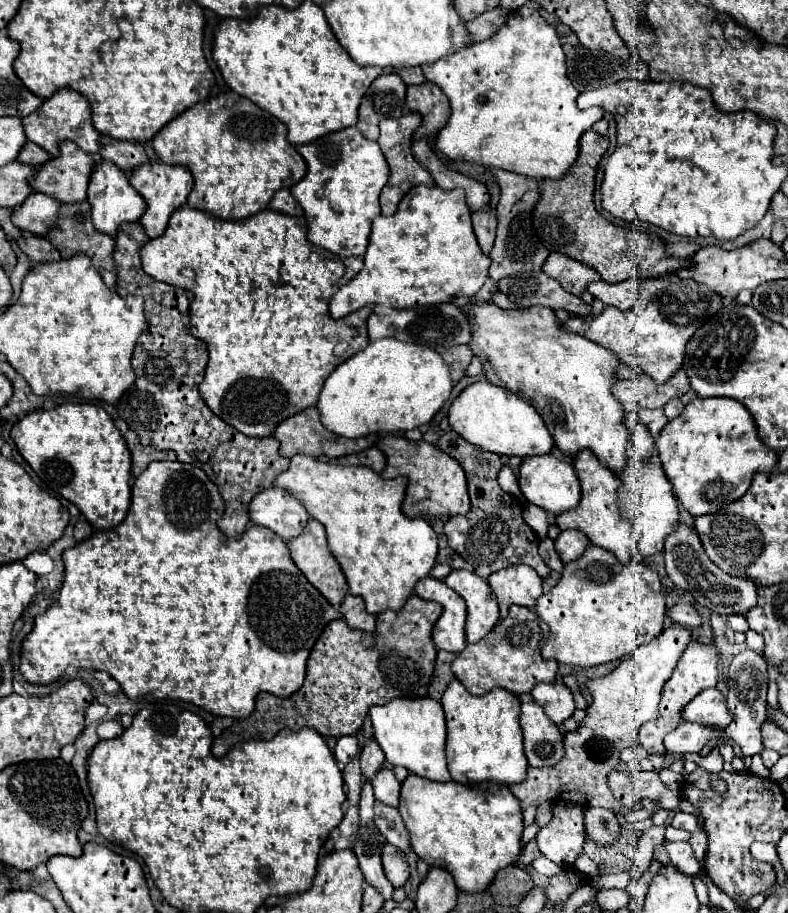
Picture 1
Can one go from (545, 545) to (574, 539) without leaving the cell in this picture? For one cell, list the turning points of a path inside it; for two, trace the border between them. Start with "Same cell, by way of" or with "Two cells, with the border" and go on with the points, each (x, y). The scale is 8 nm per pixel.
Two cells, with the border (554, 541), (556, 552), (558, 553), (560, 560), (565, 565)

